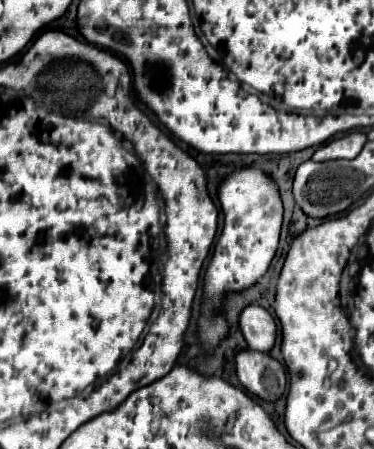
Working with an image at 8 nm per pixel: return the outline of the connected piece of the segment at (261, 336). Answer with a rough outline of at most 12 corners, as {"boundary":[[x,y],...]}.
{"boundary":[[248,304],[240,330],[252,350],[268,352],[276,322],[268,310]]}

